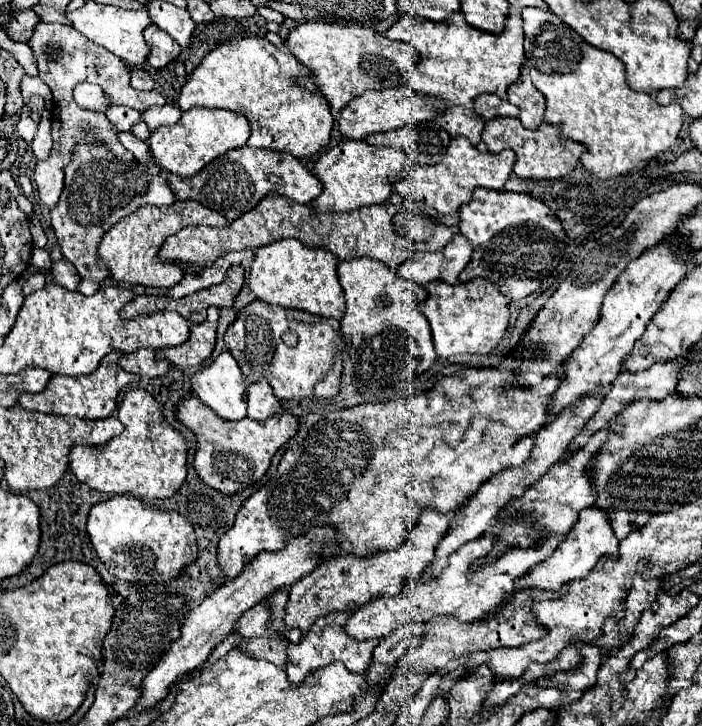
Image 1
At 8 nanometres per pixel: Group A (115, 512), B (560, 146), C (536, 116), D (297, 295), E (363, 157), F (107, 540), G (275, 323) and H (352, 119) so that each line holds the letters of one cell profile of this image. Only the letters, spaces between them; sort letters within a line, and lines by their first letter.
A F
B
C
D
E
G
H

